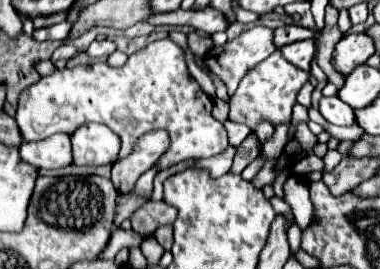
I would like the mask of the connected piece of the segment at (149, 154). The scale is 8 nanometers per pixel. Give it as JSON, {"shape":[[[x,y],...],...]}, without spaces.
{"shape":[[[154,130],[144,134],[134,148],[132,156],[120,158],[112,166],[112,182],[118,192],[130,192],[136,180],[156,164],[156,158],[168,148],[168,134],[164,130]]]}

